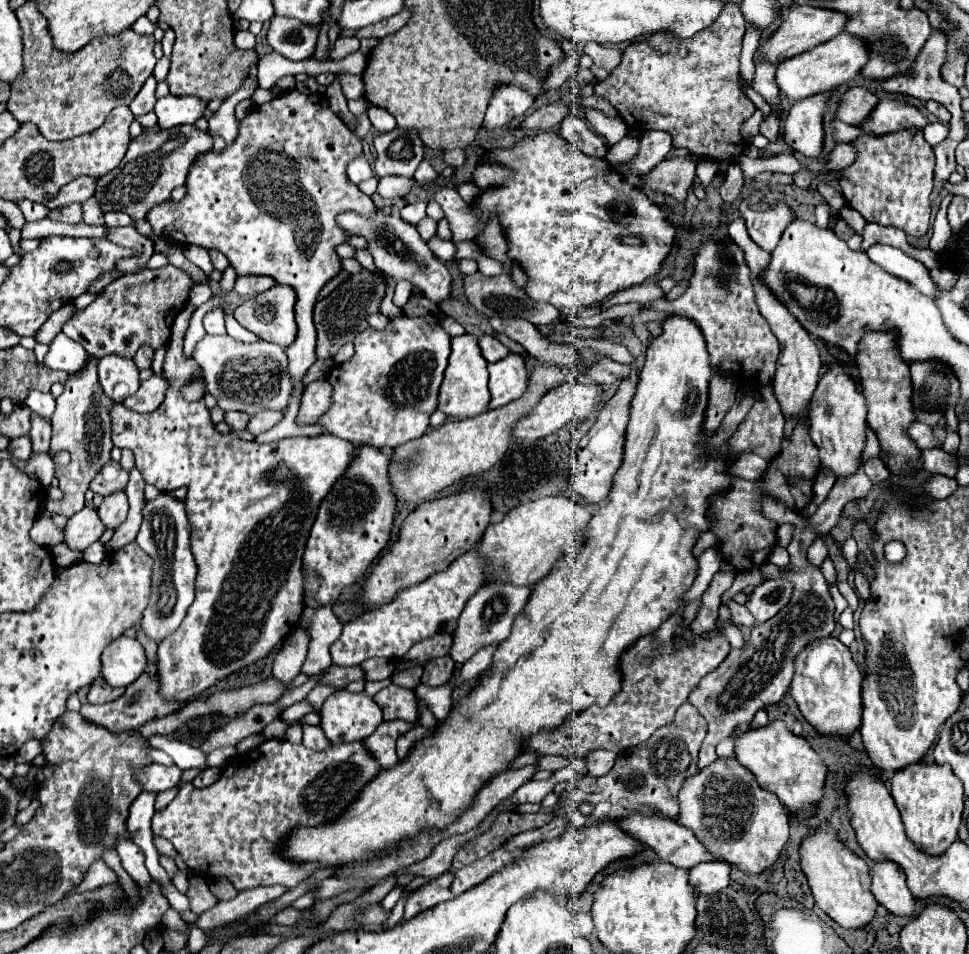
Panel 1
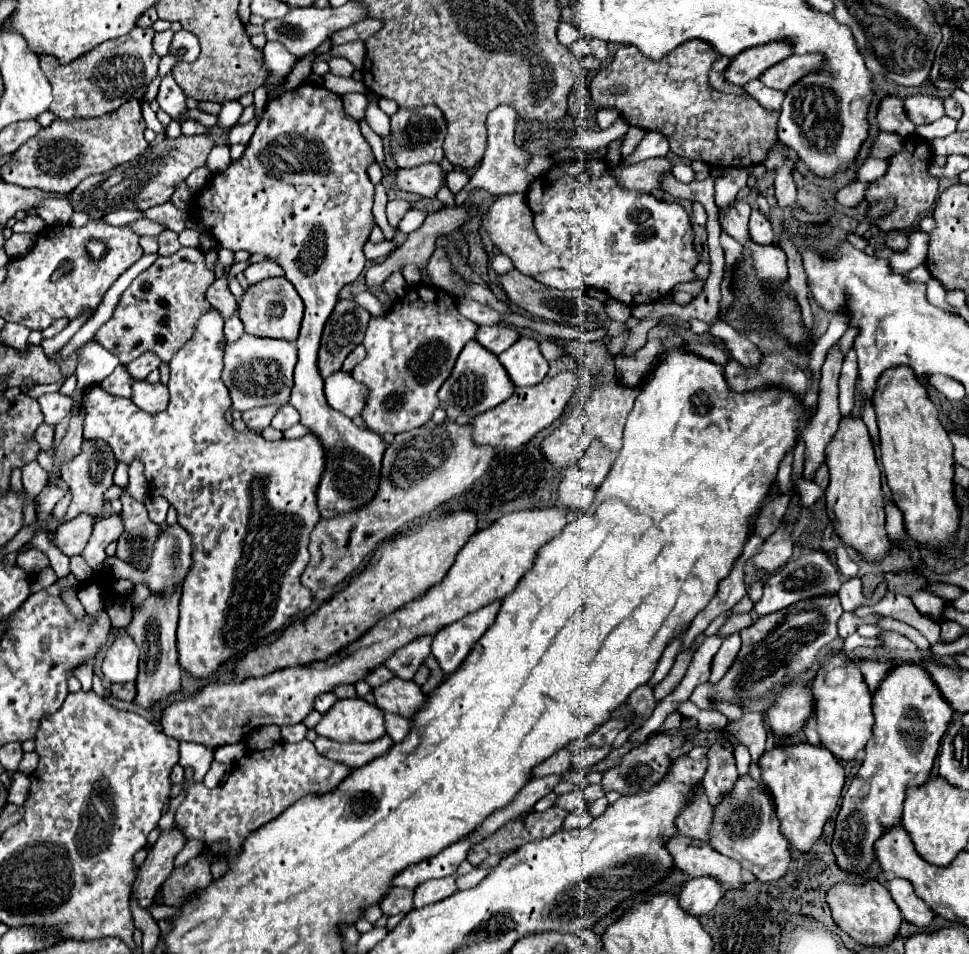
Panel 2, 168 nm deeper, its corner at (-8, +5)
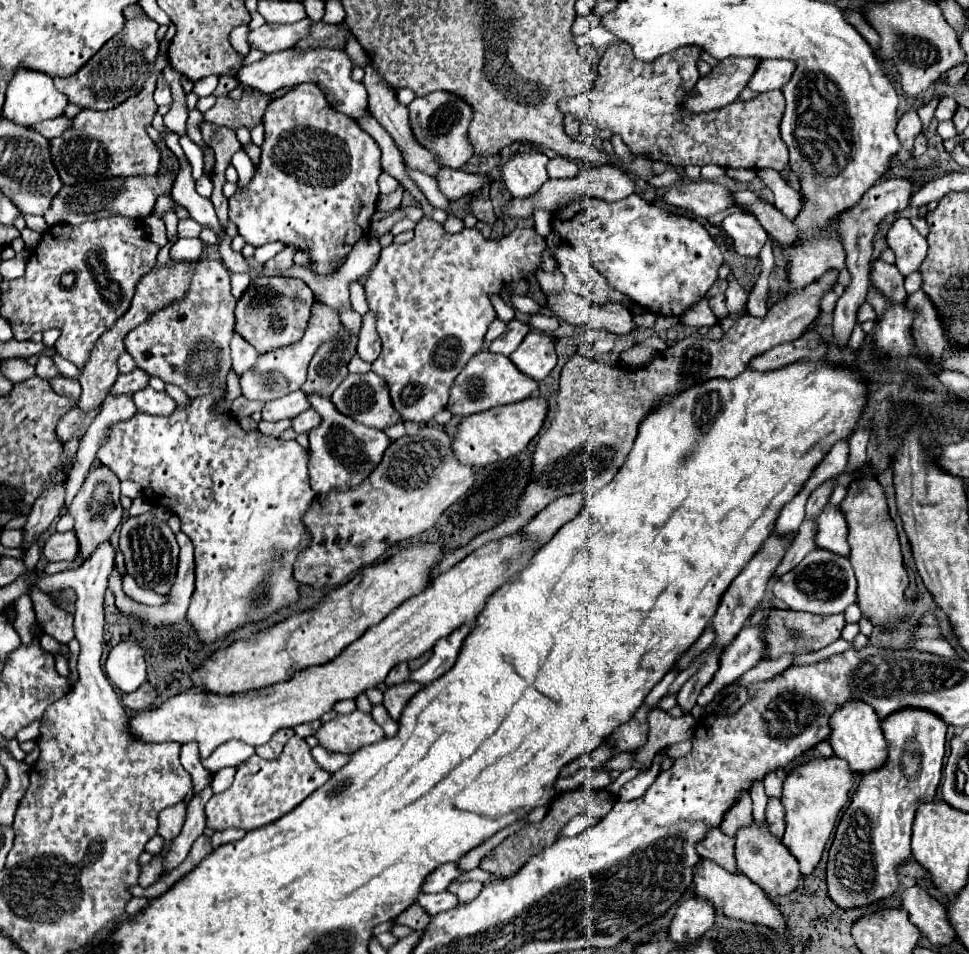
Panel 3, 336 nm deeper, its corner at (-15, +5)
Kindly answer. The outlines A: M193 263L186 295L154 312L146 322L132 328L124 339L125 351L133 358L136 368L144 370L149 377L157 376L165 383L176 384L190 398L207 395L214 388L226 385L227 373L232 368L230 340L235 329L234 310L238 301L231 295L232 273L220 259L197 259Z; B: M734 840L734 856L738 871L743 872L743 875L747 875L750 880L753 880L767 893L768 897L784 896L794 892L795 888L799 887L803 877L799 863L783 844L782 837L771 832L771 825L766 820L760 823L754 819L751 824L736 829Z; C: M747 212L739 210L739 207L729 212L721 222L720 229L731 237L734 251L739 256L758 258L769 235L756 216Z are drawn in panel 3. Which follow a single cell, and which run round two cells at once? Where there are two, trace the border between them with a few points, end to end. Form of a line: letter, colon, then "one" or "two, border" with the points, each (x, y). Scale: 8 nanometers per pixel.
A: one
B: one
C: one

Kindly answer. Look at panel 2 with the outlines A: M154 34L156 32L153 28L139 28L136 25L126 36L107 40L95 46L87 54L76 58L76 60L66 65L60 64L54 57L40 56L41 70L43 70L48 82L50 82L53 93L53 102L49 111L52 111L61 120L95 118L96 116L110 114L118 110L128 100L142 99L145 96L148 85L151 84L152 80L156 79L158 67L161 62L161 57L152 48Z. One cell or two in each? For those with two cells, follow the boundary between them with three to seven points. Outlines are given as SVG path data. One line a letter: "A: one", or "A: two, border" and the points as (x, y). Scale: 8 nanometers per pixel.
A: one

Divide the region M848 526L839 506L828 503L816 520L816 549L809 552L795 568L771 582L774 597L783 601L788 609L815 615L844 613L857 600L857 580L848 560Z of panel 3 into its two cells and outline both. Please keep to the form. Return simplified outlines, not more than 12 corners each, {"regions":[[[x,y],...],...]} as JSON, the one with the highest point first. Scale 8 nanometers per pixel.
{"regions":[[[828,503],[816,520],[816,547],[848,557],[848,526]],[[816,547],[771,582],[788,609],[844,613],[857,600],[848,557]]]}

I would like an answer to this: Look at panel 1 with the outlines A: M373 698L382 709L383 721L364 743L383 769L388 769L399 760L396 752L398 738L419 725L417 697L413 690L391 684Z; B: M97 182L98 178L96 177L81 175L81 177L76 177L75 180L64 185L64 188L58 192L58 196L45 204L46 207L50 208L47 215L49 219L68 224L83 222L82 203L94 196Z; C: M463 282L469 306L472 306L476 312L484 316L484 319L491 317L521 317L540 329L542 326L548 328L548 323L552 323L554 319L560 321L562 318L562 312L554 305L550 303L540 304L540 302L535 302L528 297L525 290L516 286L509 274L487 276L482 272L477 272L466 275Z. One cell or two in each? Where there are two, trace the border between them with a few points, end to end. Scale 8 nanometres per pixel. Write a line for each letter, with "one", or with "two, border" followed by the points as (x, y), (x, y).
A: two, border (383, 720), (400, 718), (416, 722)
B: two, border (81, 203), (76, 201), (50, 210)
C: one

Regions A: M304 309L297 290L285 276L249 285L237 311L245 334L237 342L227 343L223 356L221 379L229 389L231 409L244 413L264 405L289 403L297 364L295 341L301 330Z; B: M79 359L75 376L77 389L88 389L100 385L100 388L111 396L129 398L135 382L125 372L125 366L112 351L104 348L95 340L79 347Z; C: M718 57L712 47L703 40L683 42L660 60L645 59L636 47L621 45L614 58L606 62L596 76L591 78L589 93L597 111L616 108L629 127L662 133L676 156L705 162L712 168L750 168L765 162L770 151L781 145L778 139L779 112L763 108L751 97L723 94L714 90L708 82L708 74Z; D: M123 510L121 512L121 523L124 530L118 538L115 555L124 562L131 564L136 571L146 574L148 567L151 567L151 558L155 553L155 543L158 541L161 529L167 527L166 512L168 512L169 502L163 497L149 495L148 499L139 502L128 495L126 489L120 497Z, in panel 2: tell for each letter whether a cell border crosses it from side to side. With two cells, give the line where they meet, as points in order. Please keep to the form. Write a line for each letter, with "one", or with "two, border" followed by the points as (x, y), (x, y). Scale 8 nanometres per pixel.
A: two, border (245, 333), (257, 337), (271, 337), (294, 341)
B: two, border (120, 365), (109, 374), (100, 384)
C: one
D: two, border (144, 503), (149, 518), (161, 528)

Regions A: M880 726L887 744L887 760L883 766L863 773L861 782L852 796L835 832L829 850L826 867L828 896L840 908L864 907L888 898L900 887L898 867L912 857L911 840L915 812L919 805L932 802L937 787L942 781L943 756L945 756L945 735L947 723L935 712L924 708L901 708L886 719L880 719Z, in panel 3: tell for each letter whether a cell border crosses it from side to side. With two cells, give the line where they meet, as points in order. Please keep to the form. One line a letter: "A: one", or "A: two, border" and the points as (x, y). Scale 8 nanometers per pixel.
A: one

